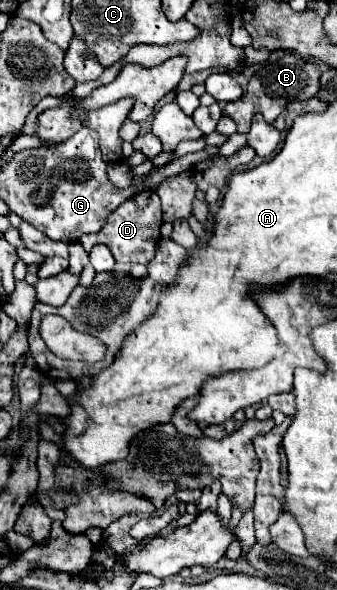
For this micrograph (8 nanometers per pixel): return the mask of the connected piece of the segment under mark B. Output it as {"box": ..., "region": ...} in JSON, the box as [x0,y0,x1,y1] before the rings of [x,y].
{"box":[224,53,320,133],"region":[[[284,53],[278,55],[270,61],[266,61],[250,79],[246,93],[232,103],[226,103],[224,107],[224,115],[230,115],[236,125],[238,125],[238,133],[248,133],[250,131],[250,121],[256,113],[262,113],[264,119],[268,123],[272,123],[290,101],[304,101],[310,99],[318,93],[320,89],[320,69],[316,63],[302,59],[300,55],[294,53]]]}

